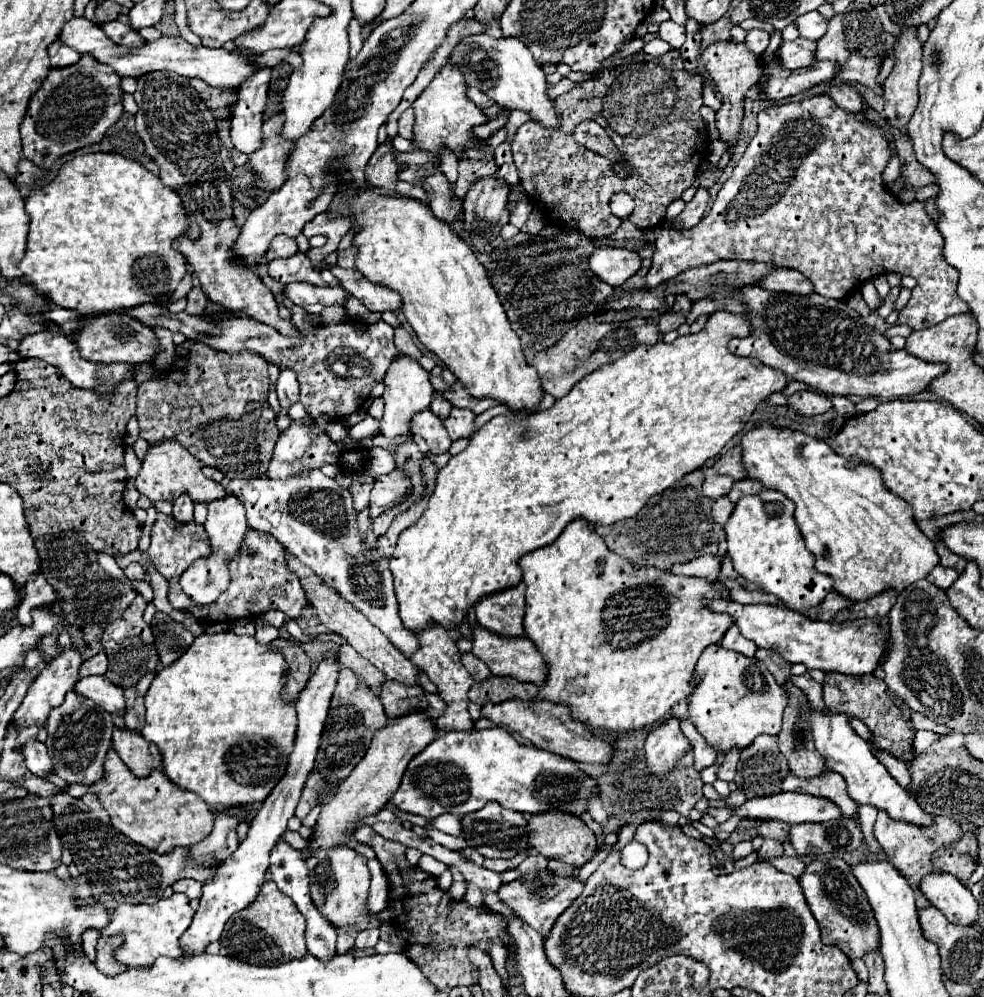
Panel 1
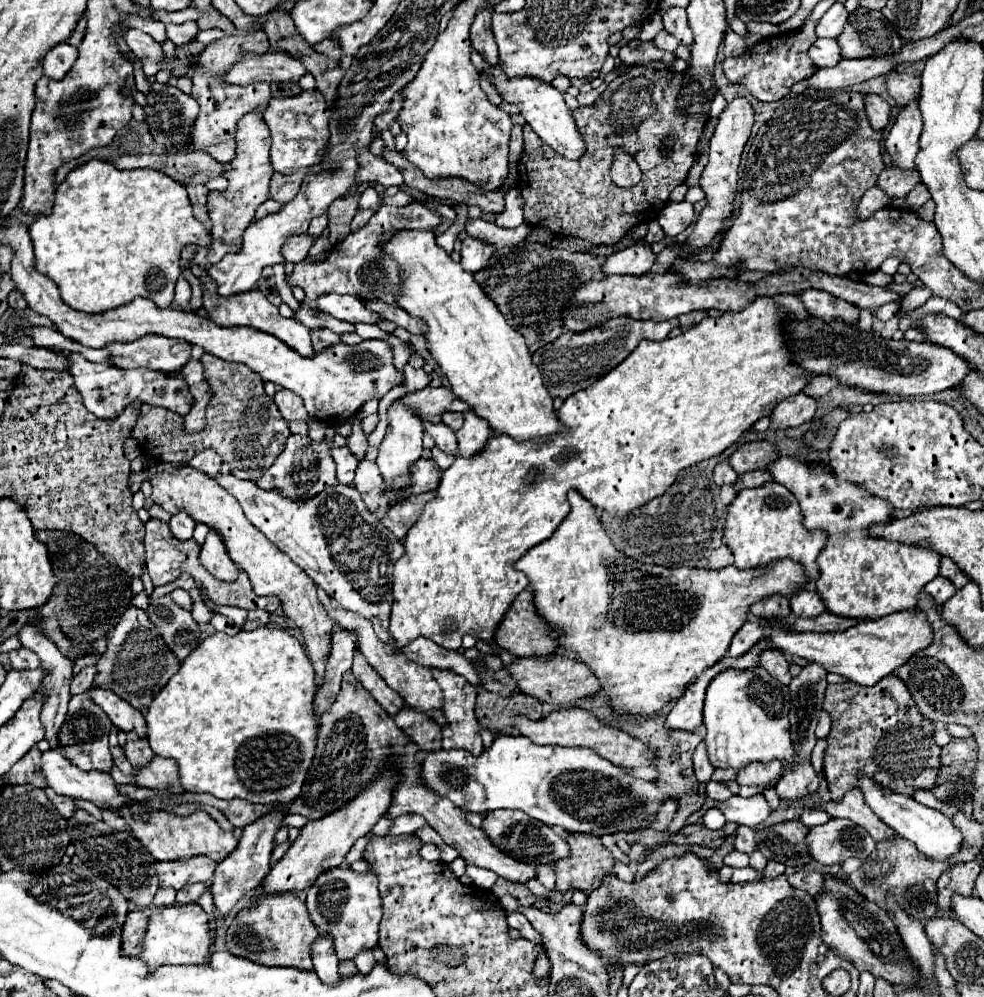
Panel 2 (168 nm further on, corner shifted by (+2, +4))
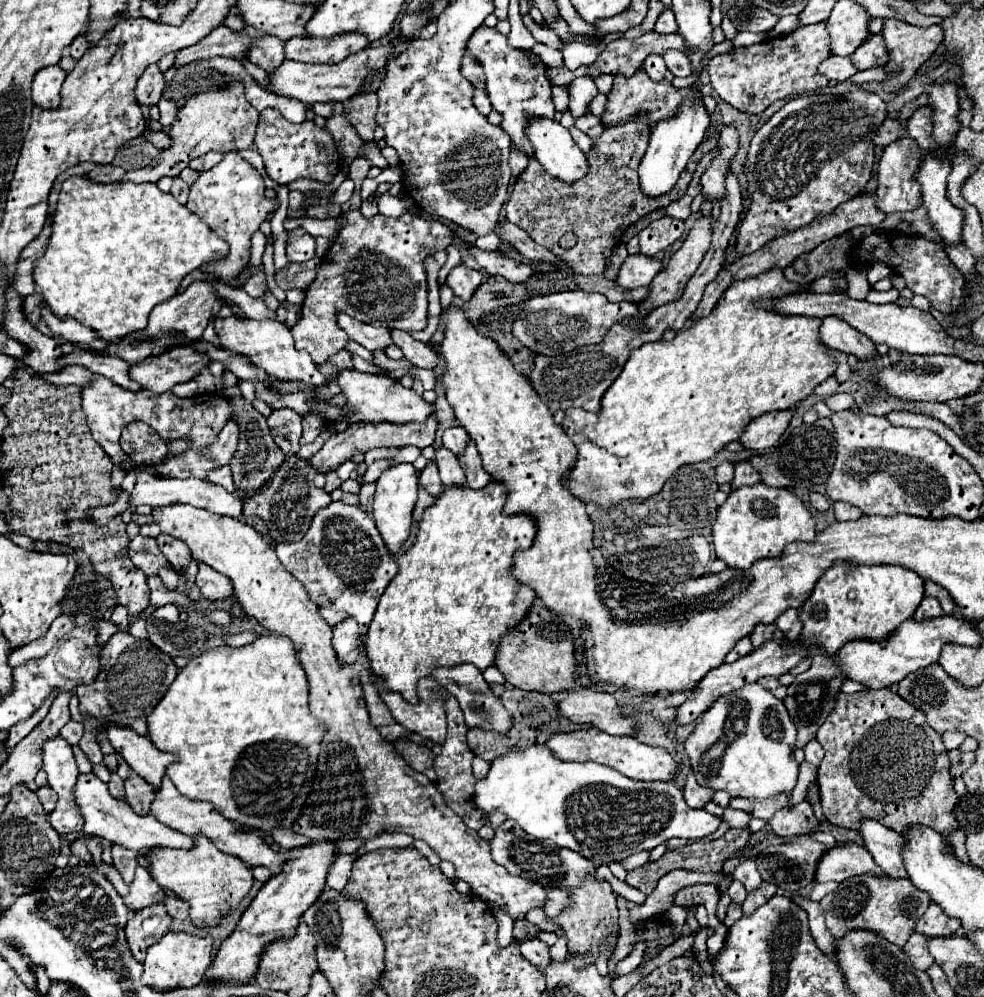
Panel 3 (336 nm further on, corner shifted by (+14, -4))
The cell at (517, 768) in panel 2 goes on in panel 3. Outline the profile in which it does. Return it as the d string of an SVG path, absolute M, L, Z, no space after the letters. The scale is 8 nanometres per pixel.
M537 743L527 749L511 749L509 753L495 757L485 779L477 779L471 803L485 815L489 815L491 811L501 811L509 819L515 819L525 833L537 839L551 839L557 845L577 851L599 865L627 859L629 855L643 849L651 851L653 847L663 841L669 841L671 837L701 839L721 825L721 817L711 815L705 809L689 807L683 799L683 791L677 789L673 783L635 781L593 761L561 761L553 757L545 745Z

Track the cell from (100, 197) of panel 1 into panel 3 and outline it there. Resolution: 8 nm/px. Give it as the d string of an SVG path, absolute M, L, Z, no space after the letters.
M89 177L63 181L61 199L51 215L51 237L39 259L33 263L33 279L43 301L59 317L73 317L95 329L107 341L121 339L147 327L147 317L159 303L177 293L181 279L203 263L225 255L225 241L213 235L197 215L177 203L171 193L161 193L155 183L97 183Z

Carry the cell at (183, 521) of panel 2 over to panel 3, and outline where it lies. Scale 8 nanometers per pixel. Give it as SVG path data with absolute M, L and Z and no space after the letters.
M161 533L157 537L157 545L159 545L161 553L167 557L167 561L173 565L173 569L177 573L183 573L187 563L189 563L189 559L191 559L189 547L181 539L175 539L175 537L165 535L165 533Z

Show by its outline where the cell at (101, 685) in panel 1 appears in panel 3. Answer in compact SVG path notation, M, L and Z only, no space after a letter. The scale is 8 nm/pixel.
M107 723L105 729L115 751L123 755L123 759L133 767L135 773L139 773L147 783L157 787L157 783L161 783L165 775L165 767L173 763L173 755L159 751L145 735L139 735L129 727Z

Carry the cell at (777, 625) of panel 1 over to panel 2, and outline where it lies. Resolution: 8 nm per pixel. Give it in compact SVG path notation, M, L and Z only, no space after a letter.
M919 609L859 621L843 633L795 633L785 631L783 625L771 625L769 621L761 621L761 627L769 631L771 641L785 655L799 655L809 663L819 663L827 671L839 673L859 685L879 683L879 679L891 675L893 671L897 671L897 667L917 655L917 651L923 651L925 647L929 647L929 643L933 643L931 625L925 619L925 613Z

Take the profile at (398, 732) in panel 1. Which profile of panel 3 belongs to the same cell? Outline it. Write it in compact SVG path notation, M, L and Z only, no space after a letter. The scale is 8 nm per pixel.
M311 841L303 847L293 847L289 859L283 863L281 873L273 875L263 883L251 905L241 915L233 933L221 943L213 965L207 969L207 979L229 979L229 981L253 981L257 959L265 949L265 943L271 943L277 937L293 935L299 917L305 907L309 907L325 887L327 871L337 859L337 841Z

